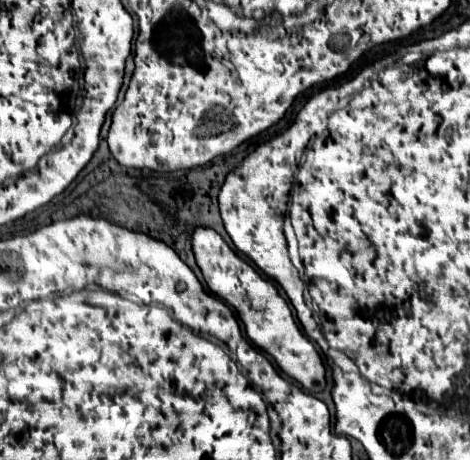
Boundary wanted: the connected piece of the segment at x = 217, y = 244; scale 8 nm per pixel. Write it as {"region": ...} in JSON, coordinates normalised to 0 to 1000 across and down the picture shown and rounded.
{"region":[[[415,498],[411,507],[411,550],[419,563],[419,576],[436,602],[440,624],[457,646],[491,663],[509,693],[521,707],[526,733],[555,754],[564,767],[572,767],[594,802],[640,833],[653,850],[679,854],[691,846],[691,798],[683,785],[683,772],[666,754],[666,746],[636,720],[619,689],[619,672],[606,650],[598,650],[594,633],[581,615],[568,615],[534,576],[526,576],[517,563],[504,559],[504,550],[470,520],[466,507],[453,498]]]}

